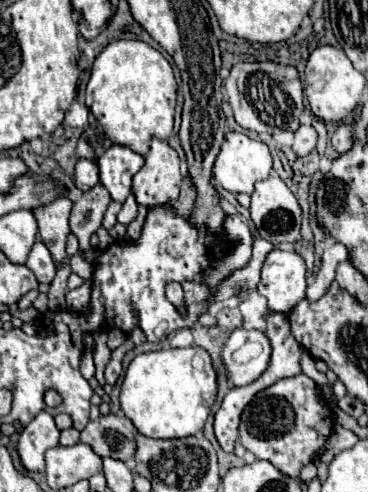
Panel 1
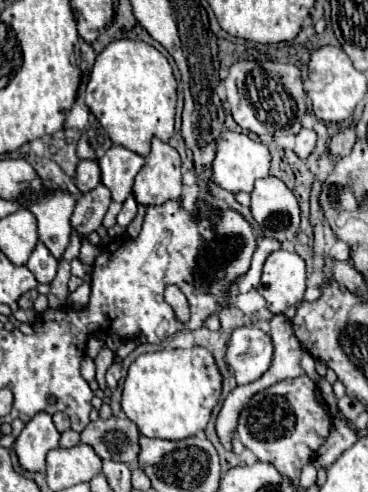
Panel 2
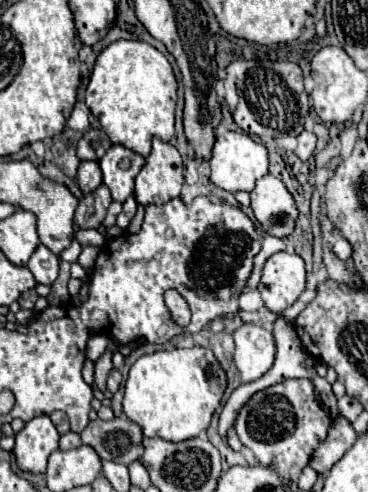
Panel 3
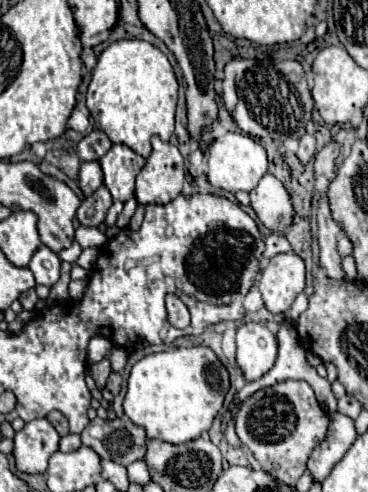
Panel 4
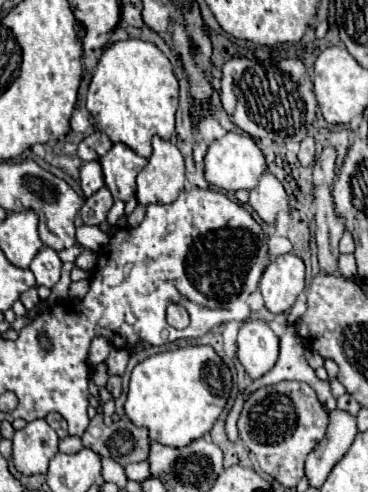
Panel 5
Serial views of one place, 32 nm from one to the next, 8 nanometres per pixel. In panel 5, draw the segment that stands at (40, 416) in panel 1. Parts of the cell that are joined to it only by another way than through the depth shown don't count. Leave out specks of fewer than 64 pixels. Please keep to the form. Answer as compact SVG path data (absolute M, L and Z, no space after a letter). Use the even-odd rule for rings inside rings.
M46 420L28 422L26 428L14 434L14 466L22 474L44 474L48 470L48 460L58 452L58 434Z

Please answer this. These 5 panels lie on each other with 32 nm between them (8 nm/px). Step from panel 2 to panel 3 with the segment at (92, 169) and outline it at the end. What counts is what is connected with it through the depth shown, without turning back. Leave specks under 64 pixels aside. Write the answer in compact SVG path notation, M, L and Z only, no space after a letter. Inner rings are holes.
M96 160L92 162L80 162L78 166L78 176L76 176L78 188L88 194L92 190L96 190L102 184L102 176L100 176L100 166Z

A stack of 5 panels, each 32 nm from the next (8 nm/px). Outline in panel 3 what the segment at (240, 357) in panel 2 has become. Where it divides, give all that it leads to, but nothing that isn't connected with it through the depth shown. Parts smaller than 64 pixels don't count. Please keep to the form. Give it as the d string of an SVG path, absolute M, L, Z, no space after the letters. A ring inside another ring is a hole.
M244 324L234 330L232 362L240 374L240 382L254 382L274 362L272 334L256 324Z

